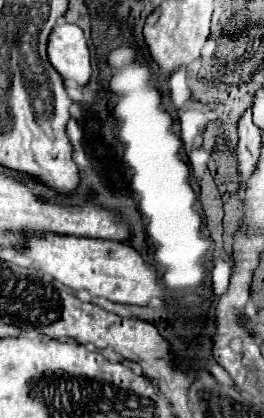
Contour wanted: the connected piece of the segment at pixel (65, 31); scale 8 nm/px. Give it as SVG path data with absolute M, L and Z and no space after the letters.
M58 24L50 32L48 60L60 72L62 78L74 78L80 86L88 84L92 66L90 50L84 32L76 24Z

